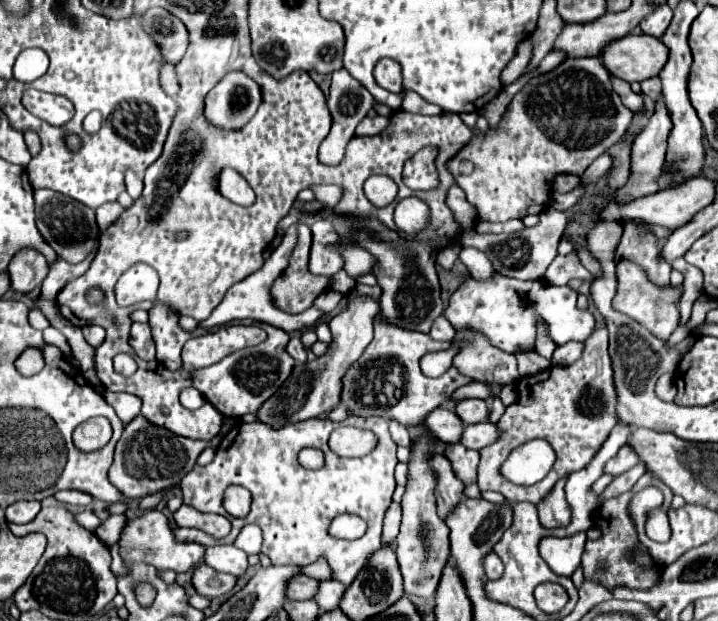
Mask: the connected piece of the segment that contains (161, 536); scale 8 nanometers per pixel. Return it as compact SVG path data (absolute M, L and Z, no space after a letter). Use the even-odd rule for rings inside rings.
M160 509L144 511L140 517L130 519L122 529L118 545L120 545L118 551L124 563L148 563L148 565L154 565L156 569L172 569L176 573L194 569L204 561L204 547L196 543L176 541L170 519Z

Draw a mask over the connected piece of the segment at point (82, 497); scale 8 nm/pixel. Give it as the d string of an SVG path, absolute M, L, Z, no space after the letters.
M68 489L68 491L60 491L60 493L54 493L54 497L60 501L60 503L68 503L68 505L80 505L80 507L86 507L94 501L92 495L84 493L84 491L74 491L74 489Z

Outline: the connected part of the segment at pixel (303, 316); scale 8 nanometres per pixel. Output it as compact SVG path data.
M296 225L286 231L282 243L272 251L270 259L260 267L260 271L256 271L256 273L252 273L250 277L246 277L244 281L236 283L236 285L226 293L224 301L210 313L210 317L204 319L204 321L200 321L200 327L218 327L218 325L224 325L224 323L228 323L228 321L232 321L232 319L254 319L254 321L262 321L262 323L280 327L280 329L284 329L286 333L296 331L296 329L312 327L312 325L324 315L322 311L310 307L310 309L306 309L306 311L300 313L300 315L280 313L280 309L276 309L276 307L272 305L272 297L270 297L270 285L272 285L272 281L278 277L278 273L284 271L284 267L288 265L288 257L290 257L290 251L292 251L294 243L296 243Z

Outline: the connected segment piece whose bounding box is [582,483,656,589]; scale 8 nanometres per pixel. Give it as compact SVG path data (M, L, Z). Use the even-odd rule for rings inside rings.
M636 483L630 493L624 493L612 501L606 501L604 505L600 505L596 509L594 525L598 529L602 529L602 537L596 541L586 541L586 549L582 555L582 567L584 567L586 577L602 575L604 585L608 585L608 589L612 585L628 585L628 587L646 589L648 585L652 585L652 581L656 581L656 577L652 577L652 573L648 573L648 569L632 569L632 565L624 565L624 561L620 561L620 557L624 555L624 549L630 549L636 543L636 525L634 525L634 519L632 519L628 505L630 505L632 497L640 489L646 489L646 487L650 487L650 485L648 483Z

